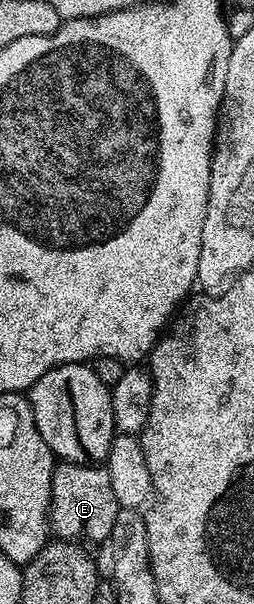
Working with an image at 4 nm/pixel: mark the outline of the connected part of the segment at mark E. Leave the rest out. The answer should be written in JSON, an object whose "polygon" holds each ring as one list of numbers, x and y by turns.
{"polygon":[[63,461,55,465,50,493,50,528,59,539,83,540,82,538,87,538,90,542,109,543,118,510,116,492,112,492,112,480,108,476,105,465]]}

